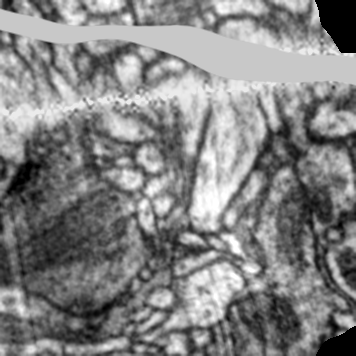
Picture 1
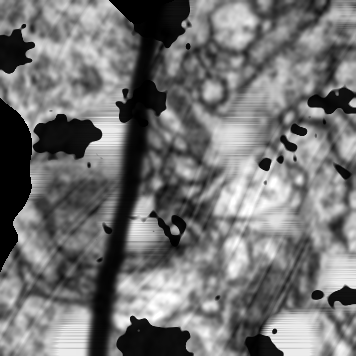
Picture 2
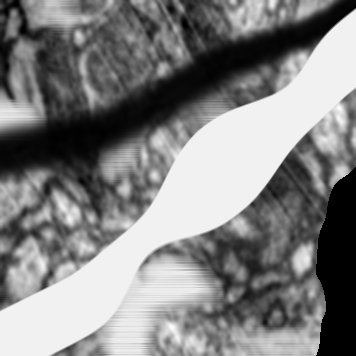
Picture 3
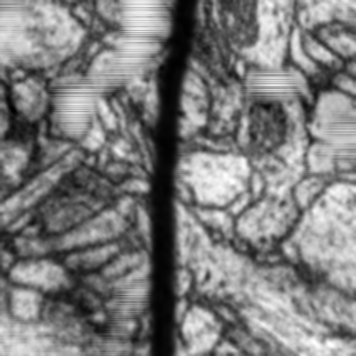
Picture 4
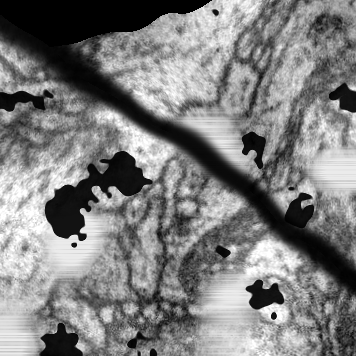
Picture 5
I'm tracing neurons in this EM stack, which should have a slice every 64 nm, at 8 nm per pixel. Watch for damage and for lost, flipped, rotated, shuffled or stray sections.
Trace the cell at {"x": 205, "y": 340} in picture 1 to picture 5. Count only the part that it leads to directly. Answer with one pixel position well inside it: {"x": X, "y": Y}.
{"x": 154, "y": 314}

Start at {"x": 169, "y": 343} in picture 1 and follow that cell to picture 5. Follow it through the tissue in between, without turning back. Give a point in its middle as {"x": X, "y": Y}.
{"x": 147, "y": 260}

